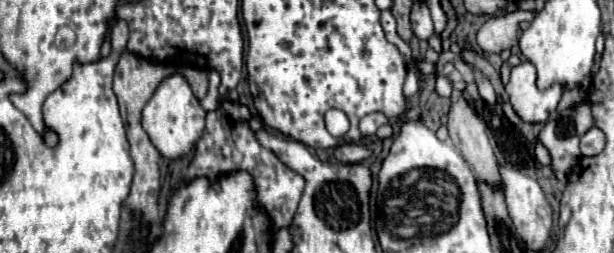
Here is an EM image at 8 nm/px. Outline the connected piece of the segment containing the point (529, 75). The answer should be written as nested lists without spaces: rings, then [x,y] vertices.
[[[522,61],[512,69],[510,81],[506,85],[506,93],[514,111],[526,123],[540,123],[546,121],[550,113],[556,111],[562,95],[564,85],[556,83],[548,89],[538,89],[536,85],[536,67],[530,61]]]

